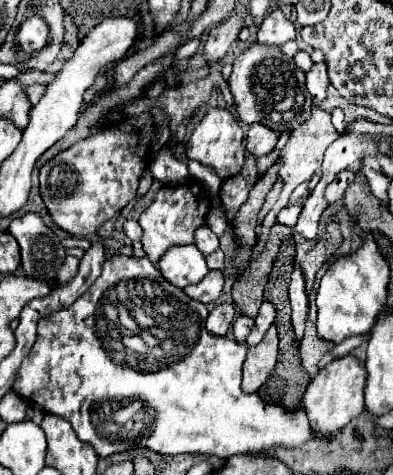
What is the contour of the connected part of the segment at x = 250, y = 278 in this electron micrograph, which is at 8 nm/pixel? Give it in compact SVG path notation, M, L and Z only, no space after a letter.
M274 225L270 231L270 239L264 245L264 251L254 257L248 269L242 273L240 281L232 287L232 299L240 307L240 311L248 317L256 317L262 301L264 301L264 285L272 271L272 263L276 257L276 249L280 247L282 239L292 235L292 229L286 225Z

